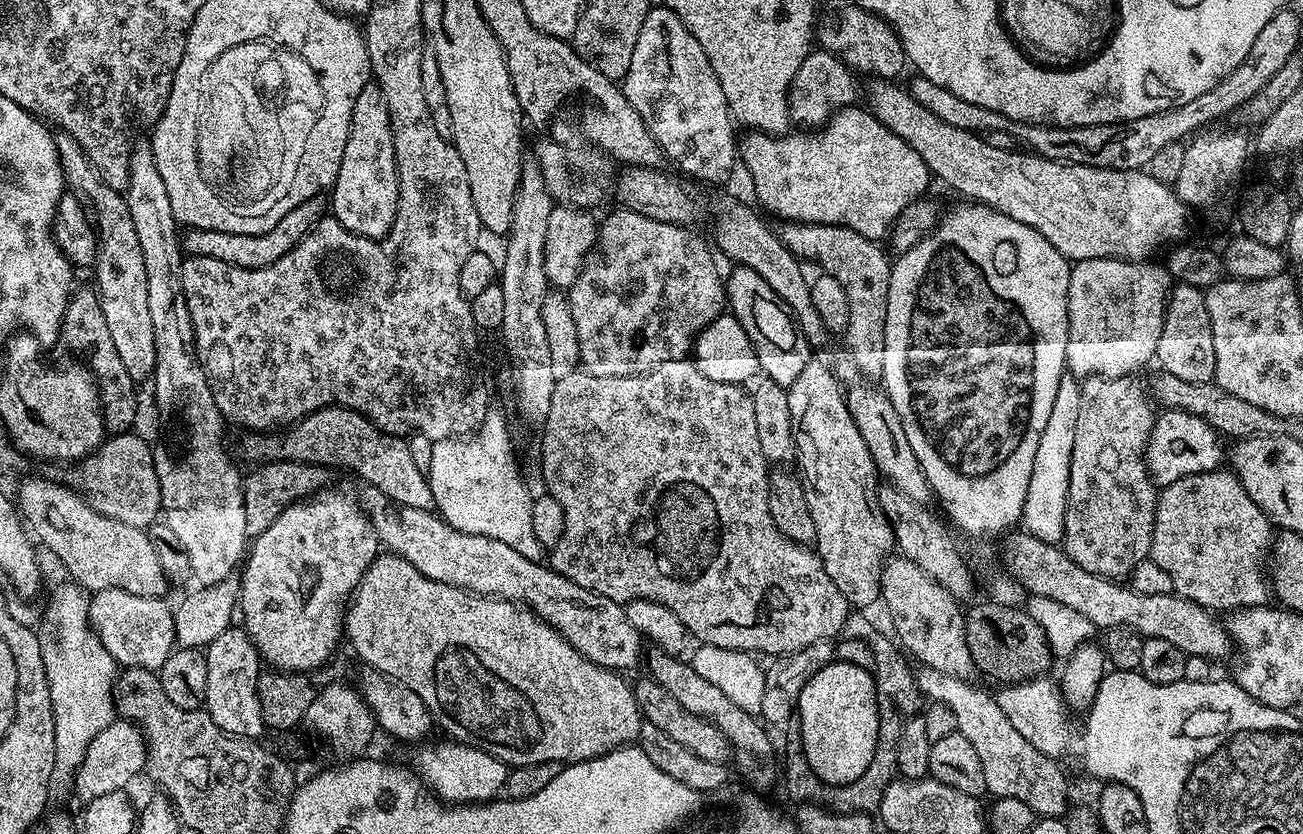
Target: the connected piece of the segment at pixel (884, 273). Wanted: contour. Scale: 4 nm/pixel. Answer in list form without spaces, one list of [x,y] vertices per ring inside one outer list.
[[[784,222],[779,225],[780,241],[801,261],[813,260],[821,264],[823,275],[833,276],[848,292],[850,322],[847,331],[854,335],[849,338],[850,355],[865,377],[883,377],[882,358],[886,342],[886,306],[892,277],[892,264],[884,257],[881,245],[868,240],[854,229],[841,224],[798,224]]]

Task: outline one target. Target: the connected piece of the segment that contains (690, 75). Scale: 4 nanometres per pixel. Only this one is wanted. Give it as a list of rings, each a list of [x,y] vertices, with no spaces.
[[[653,6],[649,8],[642,22],[642,30],[638,30],[638,42],[634,45],[634,58],[630,58],[630,70],[622,81],[624,96],[638,110],[638,114],[646,122],[650,134],[660,144],[661,153],[668,156],[685,172],[685,177],[696,180],[709,180],[716,184],[724,180],[738,164],[738,136],[732,133],[734,121],[728,110],[726,94],[722,94],[722,86],[718,86],[718,74],[714,74],[714,66],[710,66],[710,58],[706,58],[706,50],[698,46],[698,38],[690,34],[690,30],[669,8]]]

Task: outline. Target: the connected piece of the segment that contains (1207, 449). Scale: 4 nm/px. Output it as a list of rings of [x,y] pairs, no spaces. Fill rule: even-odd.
[[[1182,410],[1161,411],[1144,451],[1149,476],[1157,485],[1163,486],[1178,482],[1178,478],[1186,478],[1190,474],[1217,471],[1221,467],[1220,459],[1226,456],[1225,449],[1224,452],[1220,449],[1219,439],[1221,437],[1216,429],[1194,414]]]

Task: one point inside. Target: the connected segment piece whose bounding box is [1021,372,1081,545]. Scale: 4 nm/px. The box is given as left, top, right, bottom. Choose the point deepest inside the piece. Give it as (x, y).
(1043, 516)

